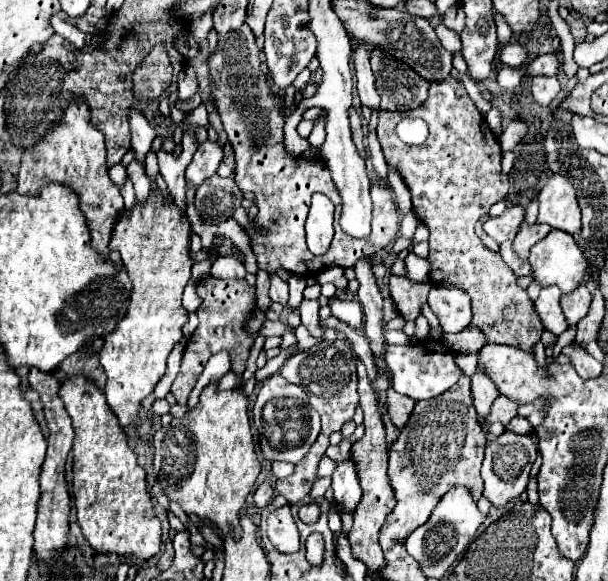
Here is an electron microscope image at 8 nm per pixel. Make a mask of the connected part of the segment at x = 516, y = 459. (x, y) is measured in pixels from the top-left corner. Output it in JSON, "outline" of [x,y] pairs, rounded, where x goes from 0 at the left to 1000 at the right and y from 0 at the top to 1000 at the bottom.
{"outline":[[[831,742],[824,752],[798,766],[798,790],[791,804],[791,821],[798,828],[794,855],[804,859],[811,873],[827,873],[837,862],[857,855],[867,838],[873,800],[883,790],[883,762],[873,749],[850,749],[844,742]]]}

